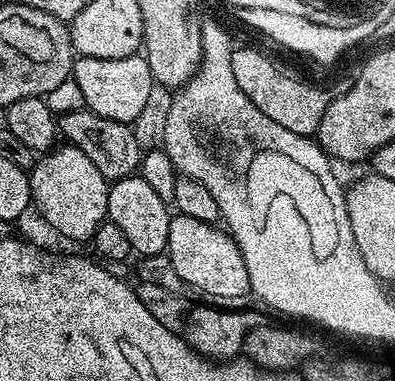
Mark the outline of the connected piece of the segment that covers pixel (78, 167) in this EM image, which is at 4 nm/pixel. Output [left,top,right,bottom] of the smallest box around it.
[28,144,109,243]

